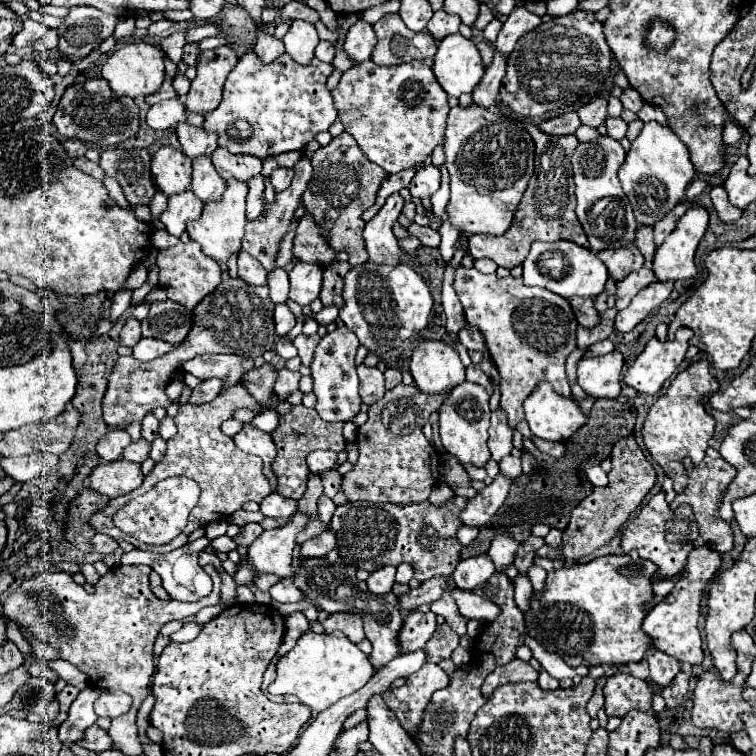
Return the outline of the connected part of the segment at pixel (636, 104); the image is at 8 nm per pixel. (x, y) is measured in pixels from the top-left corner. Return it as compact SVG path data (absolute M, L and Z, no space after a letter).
M625 88L619 100L621 100L623 108L631 108L633 112L639 112L639 110L641 110L641 106L645 104L645 102L641 100L641 96L639 96L639 94L637 94L633 88Z

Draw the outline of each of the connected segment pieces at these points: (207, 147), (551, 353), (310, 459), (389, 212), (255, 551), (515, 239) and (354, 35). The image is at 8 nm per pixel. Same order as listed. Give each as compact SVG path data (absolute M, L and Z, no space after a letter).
M181 122L175 130L177 130L179 142L181 142L181 150L189 158L197 158L201 154L211 156L213 150L217 148L217 134L215 132L205 132L205 128L197 128L187 122Z
M459 266L455 270L455 282L453 288L463 304L465 318L471 326L479 328L481 334L485 336L489 354L499 370L501 376L501 406L505 408L509 416L509 426L515 428L519 420L523 420L523 402L531 394L531 388L541 380L549 380L553 388L565 396L571 394L569 382L565 376L565 360L571 354L571 350L577 348L575 344L575 330L577 330L577 320L575 314L569 306L569 302L545 288L529 288L523 284L521 278L499 278L497 274L481 274L475 268L463 268Z
M315 450L311 454L307 454L307 466L311 472L325 472L335 468L335 460L337 454L329 452L329 450Z
M391 194L385 206L377 212L377 216L371 222L367 222L363 236L371 262L381 262L381 264L399 262L401 250L391 226L399 218L401 208L403 208L403 198L399 194Z
M297 510L281 528L263 532L257 542L249 546L247 564L239 564L239 572L233 576L235 584L247 586L253 582L255 572L271 572L281 578L291 578L291 552L295 546L295 536L305 528L307 522L309 514L301 514Z
M525 122L525 128L527 132L531 134L537 150L535 150L535 174L531 176L529 180L529 186L521 198L521 204L513 216L513 224L511 228L501 234L501 236L493 236L493 234L475 234L469 238L469 252L473 258L491 258L497 266L505 266L505 268L513 268L513 266L521 266L521 262L525 260L525 254L531 246L531 242L535 240L571 240L579 246L585 246L589 248L589 242L587 242L587 236L575 216L575 194L573 194L573 174L571 174L571 154L575 150L575 146L579 144L577 138L573 134L569 136L549 136L545 132L541 132L535 124L531 122Z
M359 18L359 20L349 28L343 48L347 50L347 54L349 54L355 62L363 62L363 60L369 60L369 58L371 58L371 52L373 52L375 42L377 42L377 38L375 38L373 26L371 26L369 22L365 22L365 20Z

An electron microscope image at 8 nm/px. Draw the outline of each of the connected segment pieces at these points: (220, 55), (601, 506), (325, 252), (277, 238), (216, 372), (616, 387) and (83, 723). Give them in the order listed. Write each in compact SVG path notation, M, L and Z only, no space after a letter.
M219 46L205 50L197 60L197 76L191 82L191 90L185 96L187 112L207 114L215 110L221 102L223 84L227 74L237 64L237 52L231 46Z
M623 438L613 446L611 452L611 462L613 470L609 472L609 486L607 488L593 488L591 496L587 496L583 502L579 502L577 510L573 510L571 520L567 530L563 532L563 550L555 552L549 546L543 546L537 554L539 556L549 556L555 560L573 560L573 558L583 558L585 554L601 548L607 544L619 528L627 522L627 518L637 510L637 506L643 502L647 492L655 484L655 470L647 462L645 454L637 446L635 438Z
M303 216L299 220L297 236L295 236L295 242L293 242L293 254L301 262L319 264L323 268L327 268L329 264L335 262L333 260L335 258L335 252L329 250L327 238L323 236L323 230L309 216Z
M301 156L301 160L297 162L297 166L295 166L293 170L295 170L295 178L293 178L291 186L289 186L287 190L283 190L283 192L277 192L277 194L275 194L275 202L269 202L269 204L265 206L265 210L261 212L261 216L259 216L257 220L253 220L253 222L247 222L247 226L245 226L245 236L243 236L241 248L243 248L245 252L249 252L251 256L255 256L255 258L265 266L267 272L271 272L271 270L275 268L273 262L275 262L275 258L277 258L277 254L279 254L279 244L281 244L285 232L289 230L293 212L297 210L297 206L299 206L299 202L301 202L301 194L305 192L307 182L309 182L309 178L311 178L311 174L313 174L313 168L311 168L311 162L309 162L307 156Z
M203 354L195 356L181 366L185 372L197 376L199 380L207 378L221 378L223 386L229 388L239 382L245 370L253 368L253 360L235 356L235 354Z
M619 350L581 358L577 364L577 384L593 398L617 398L621 394L623 364L625 360Z
M87 686L77 694L73 704L69 706L67 720L59 726L59 740L63 742L63 746L71 746L73 742L81 740L81 734L91 724L95 724L97 716L93 712L93 702L97 700L99 692L101 690L97 686Z

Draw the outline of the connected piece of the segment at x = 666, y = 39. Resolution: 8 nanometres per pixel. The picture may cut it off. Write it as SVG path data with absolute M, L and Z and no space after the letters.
M653 22L647 34L647 46L665 50L673 42L673 38L675 38L675 30L671 26L667 26L665 22Z

